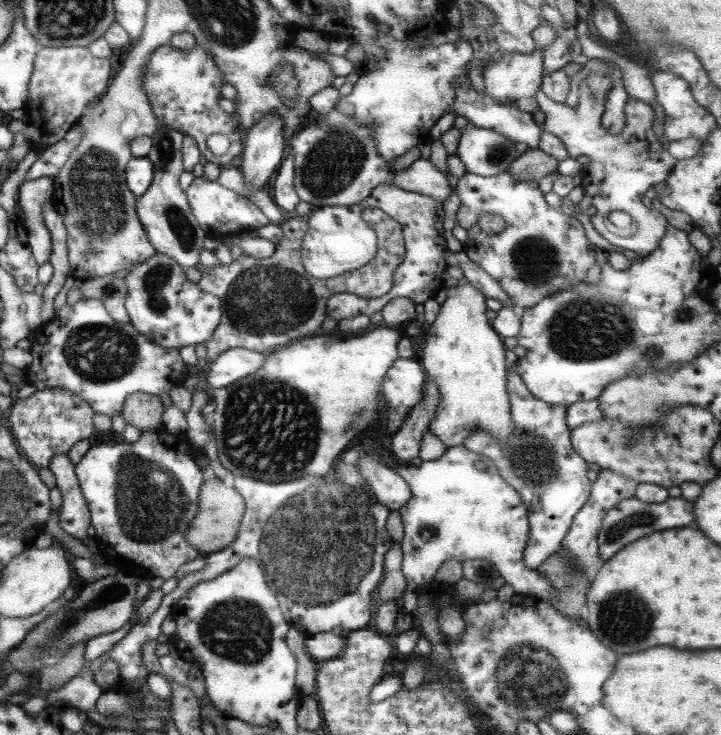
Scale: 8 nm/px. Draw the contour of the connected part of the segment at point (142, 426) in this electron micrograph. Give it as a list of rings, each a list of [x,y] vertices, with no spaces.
[[[138,392],[125,397],[119,415],[123,417],[125,425],[145,431],[154,429],[161,424],[163,410],[158,396]]]

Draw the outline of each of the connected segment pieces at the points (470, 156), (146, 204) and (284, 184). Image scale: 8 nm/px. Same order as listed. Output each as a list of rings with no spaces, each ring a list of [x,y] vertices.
[[[467,125],[462,129],[455,156],[463,163],[467,173],[491,177],[507,170],[519,156],[515,141],[493,131]]]
[[[158,123],[157,129],[151,137],[152,145],[147,158],[154,166],[153,178],[151,178],[147,190],[135,199],[136,214],[155,253],[173,259],[185,271],[195,268],[195,264],[199,262],[199,251],[203,249],[203,240],[206,238],[206,234],[191,214],[184,191],[178,184],[179,177],[184,171],[180,151],[183,134],[163,123]]]
[[[291,154],[281,159],[275,173],[272,201],[279,206],[280,209],[291,212],[300,201],[293,190],[294,158]]]

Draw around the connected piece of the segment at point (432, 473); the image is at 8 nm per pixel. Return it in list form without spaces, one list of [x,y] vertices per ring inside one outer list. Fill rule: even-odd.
[[[461,444],[447,447],[437,460],[421,461],[419,465],[409,464],[405,467],[393,464],[389,459],[383,459],[383,464],[401,475],[411,493],[409,500],[398,510],[403,527],[403,537],[399,543],[402,554],[401,574],[405,577],[405,588],[396,600],[398,612],[410,613],[415,610],[418,592],[425,585],[431,585],[437,569],[447,560],[457,560],[459,563],[465,560],[486,560],[515,593],[540,601],[547,601],[555,594],[543,575],[525,567],[523,548],[529,536],[527,507],[521,502],[519,493],[499,476],[495,464],[489,458],[469,452]]]

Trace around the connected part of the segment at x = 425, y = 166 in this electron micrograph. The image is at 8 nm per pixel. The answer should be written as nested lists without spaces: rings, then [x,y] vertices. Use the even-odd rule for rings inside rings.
[[[419,158],[405,167],[405,170],[393,170],[390,184],[407,192],[429,196],[437,202],[447,200],[451,194],[451,186],[445,175],[429,159]]]

